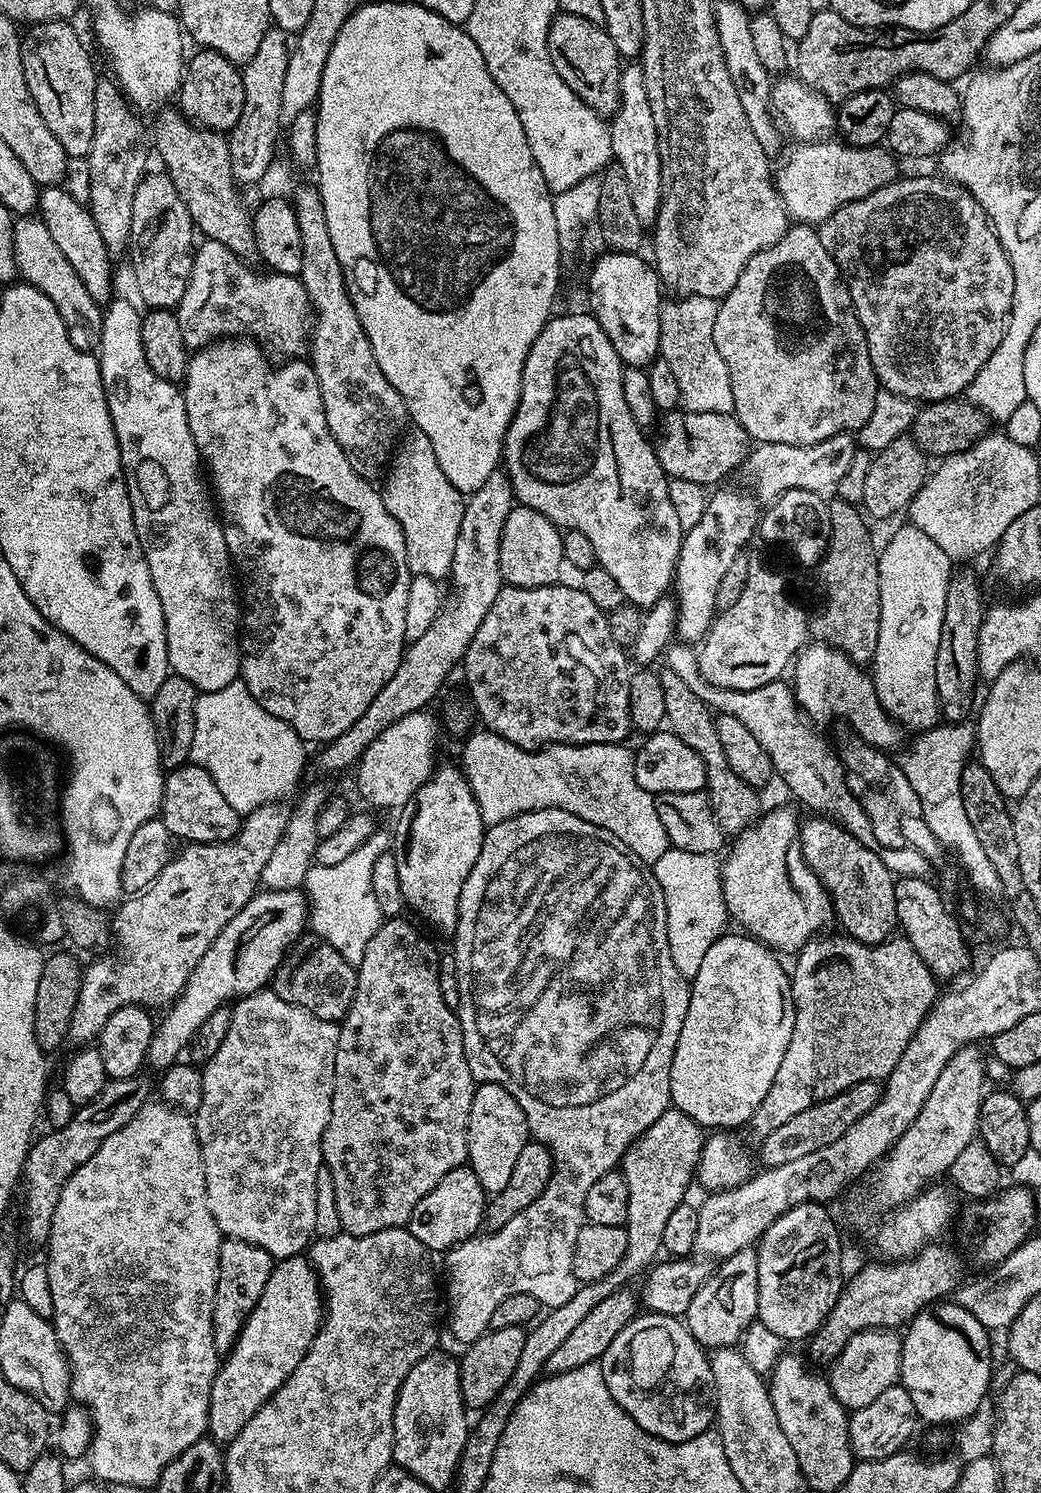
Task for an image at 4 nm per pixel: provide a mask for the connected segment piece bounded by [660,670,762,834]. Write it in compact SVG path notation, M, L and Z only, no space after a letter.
M664 670L660 672L662 691L666 701L666 728L673 732L698 758L702 758L704 769L706 770L706 791L708 797L712 799L712 809L718 818L721 828L728 834L739 834L746 828L751 828L754 821L761 815L760 808L761 793L750 787L734 770L730 770L730 762L726 762L726 754L722 751L722 742L718 739L718 730L714 713L707 704L678 678L678 674Z

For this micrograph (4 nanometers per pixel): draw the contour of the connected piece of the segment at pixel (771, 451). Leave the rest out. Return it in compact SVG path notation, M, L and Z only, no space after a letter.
M849 433L834 434L834 438L826 438L817 444L762 444L757 443L748 453L746 469L748 476L752 479L750 485L757 501L771 502L777 500L786 490L810 490L811 492L827 493L827 488L832 488L835 484L840 484L844 480L844 475L852 468L852 463L856 460L856 450L858 444Z

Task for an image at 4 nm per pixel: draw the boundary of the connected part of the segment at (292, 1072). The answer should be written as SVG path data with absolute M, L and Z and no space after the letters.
M261 990L241 996L235 1001L230 1018L230 1030L226 1030L226 1039L218 1046L218 1054L203 1065L202 1102L194 1114L196 1137L200 1143L202 1166L206 1178L206 1198L214 1222L218 1222L221 1233L229 1240L250 1242L262 1246L276 1260L285 1260L299 1256L311 1245L316 1231L314 1230L314 1190L318 1190L318 1170L322 1167L316 1161L316 1151L320 1149L322 1134L326 1122L330 1122L330 1102L334 1098L334 1050L338 1050L340 1025L335 1020L323 1020L290 1002L282 1002L278 994L271 990Z

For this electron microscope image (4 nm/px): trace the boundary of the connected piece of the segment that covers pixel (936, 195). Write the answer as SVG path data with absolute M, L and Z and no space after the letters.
M936 175L937 177L906 176L874 190L874 194L866 194L866 198L858 198L858 202L850 202L846 206L834 210L834 214L830 214L830 218L826 218L818 225L820 241L822 246L826 246L832 257L836 259L840 273L844 275L856 317L868 343L870 366L874 366L874 374L879 387L915 402L951 400L967 393L975 376L985 366L987 359L994 354L994 350L998 349L998 342L1002 342L1008 329L1008 319L1012 316L1016 275L1014 266L1010 262L998 234L992 228L987 214L968 191L961 188L959 184L954 184L951 180L941 178L939 175Z

